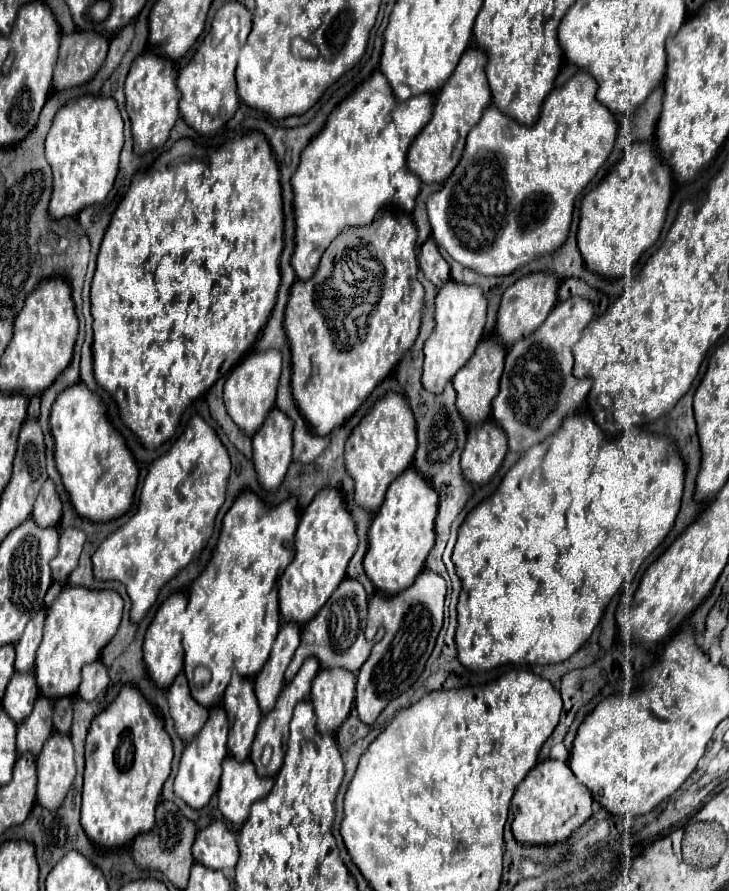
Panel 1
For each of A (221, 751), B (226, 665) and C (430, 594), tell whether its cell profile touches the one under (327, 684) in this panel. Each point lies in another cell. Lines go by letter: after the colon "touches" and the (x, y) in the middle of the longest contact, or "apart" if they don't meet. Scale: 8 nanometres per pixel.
A: apart
B: apart
C: touches (355, 691)

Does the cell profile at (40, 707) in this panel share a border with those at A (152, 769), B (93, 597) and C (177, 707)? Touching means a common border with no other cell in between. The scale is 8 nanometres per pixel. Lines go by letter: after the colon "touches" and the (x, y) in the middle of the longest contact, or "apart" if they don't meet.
A: apart
B: touches (47, 697)
C: apart

